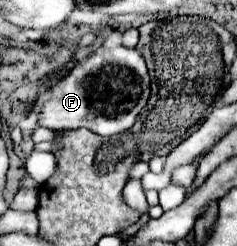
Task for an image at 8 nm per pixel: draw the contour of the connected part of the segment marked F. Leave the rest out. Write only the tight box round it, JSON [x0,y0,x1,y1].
[28,48,150,136]

